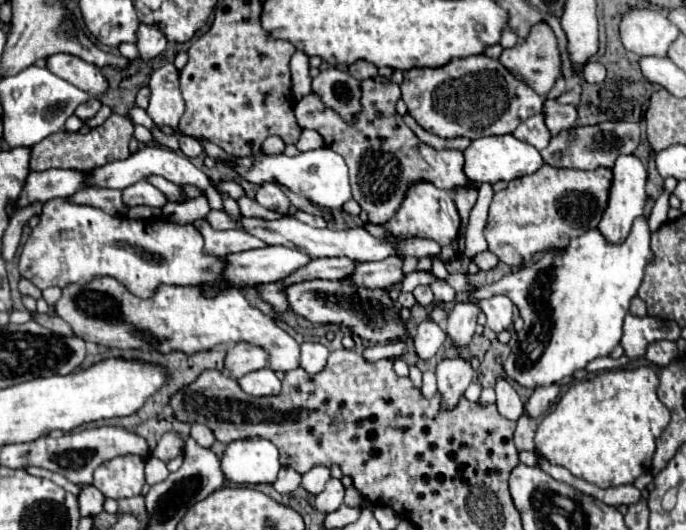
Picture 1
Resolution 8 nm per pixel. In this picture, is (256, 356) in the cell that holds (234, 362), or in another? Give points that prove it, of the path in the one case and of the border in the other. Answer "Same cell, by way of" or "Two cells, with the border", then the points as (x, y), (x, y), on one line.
Same cell, by way of (245, 356)

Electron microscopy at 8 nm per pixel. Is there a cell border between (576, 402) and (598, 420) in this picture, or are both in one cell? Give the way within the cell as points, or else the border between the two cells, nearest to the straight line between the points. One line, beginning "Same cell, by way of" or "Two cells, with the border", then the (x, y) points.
Same cell, by way of (580, 402)

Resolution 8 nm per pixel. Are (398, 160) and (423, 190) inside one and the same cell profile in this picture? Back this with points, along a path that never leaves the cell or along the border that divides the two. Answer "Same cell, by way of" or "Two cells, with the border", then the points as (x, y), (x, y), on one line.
Two cells, with the border (394, 217), (397, 209), (401, 206), (406, 190), (415, 181), (430, 181), (439, 189), (452, 190)

